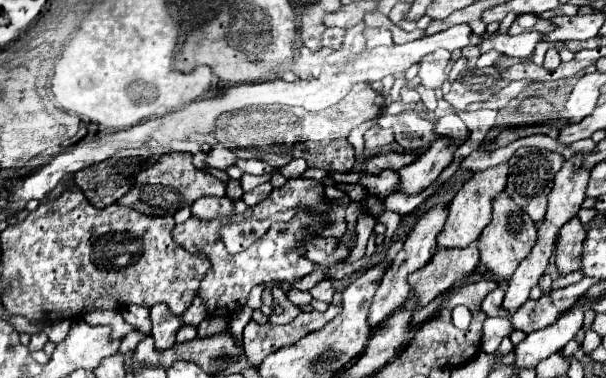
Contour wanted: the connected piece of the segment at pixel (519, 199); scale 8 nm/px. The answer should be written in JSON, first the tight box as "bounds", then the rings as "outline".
{"bounds":[507,147,563,221],"outline":[[[521,147],[509,159],[509,175],[507,175],[507,189],[513,195],[513,201],[525,209],[525,213],[535,221],[543,221],[547,211],[547,195],[553,189],[553,179],[563,165],[563,157],[553,151],[541,151],[535,147]]]}

